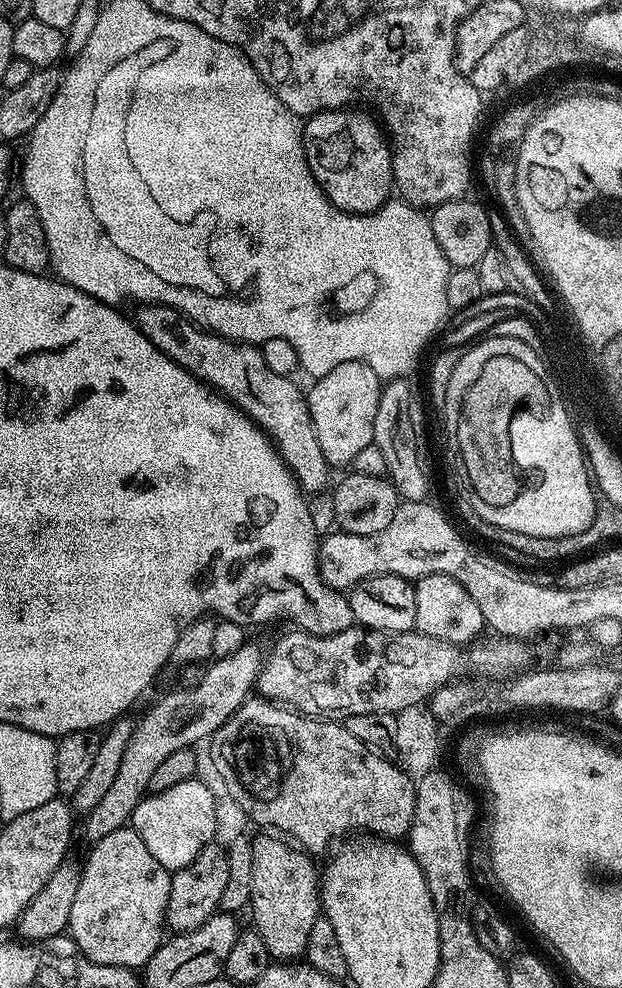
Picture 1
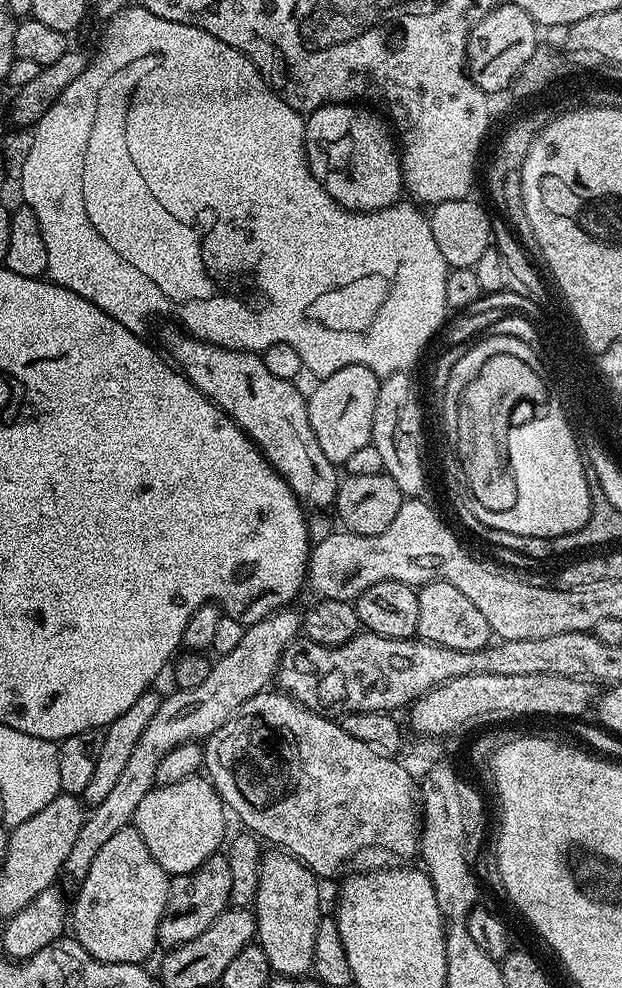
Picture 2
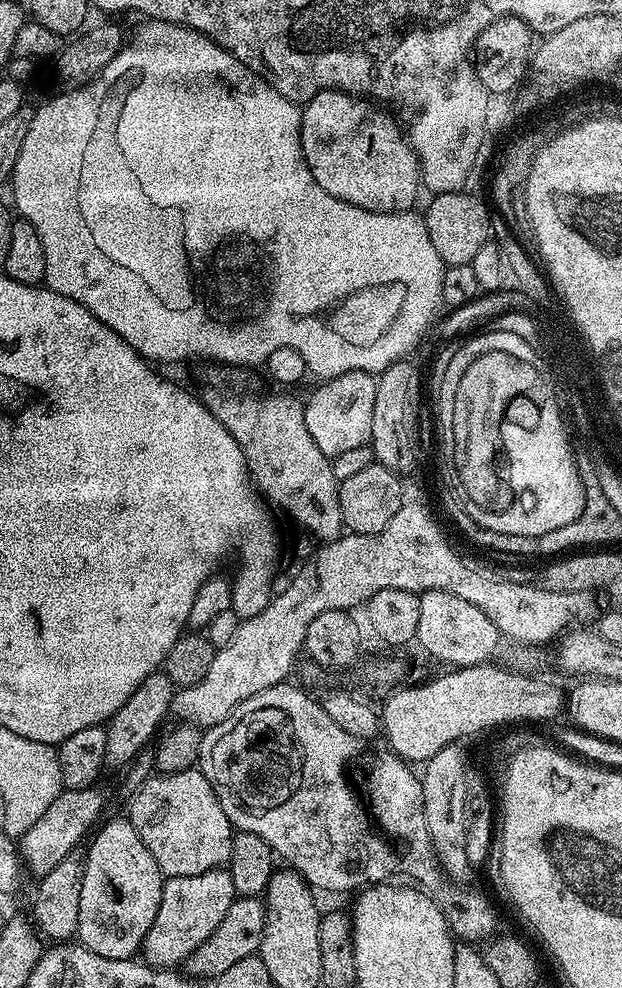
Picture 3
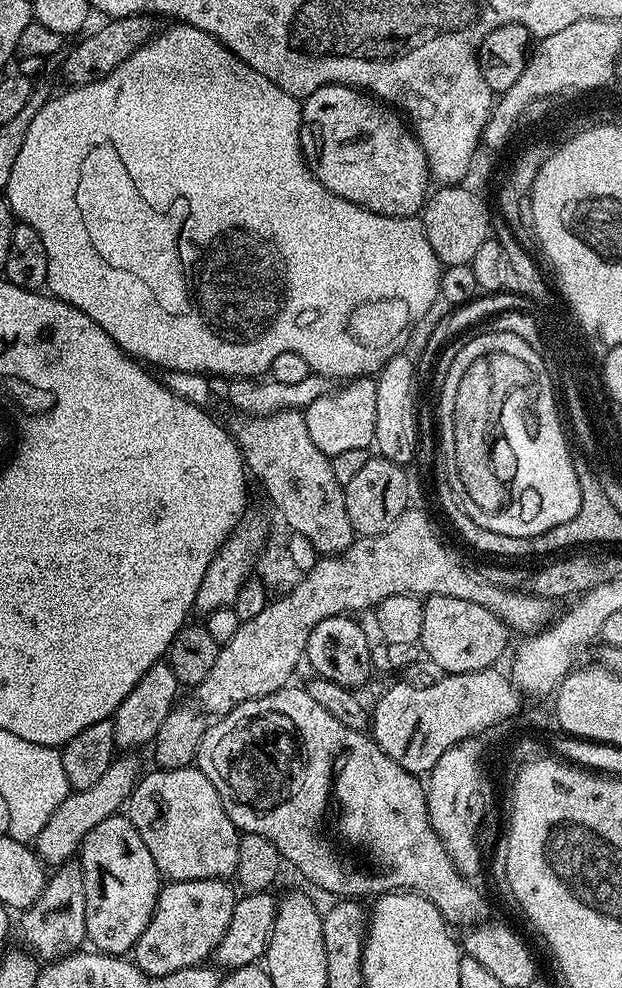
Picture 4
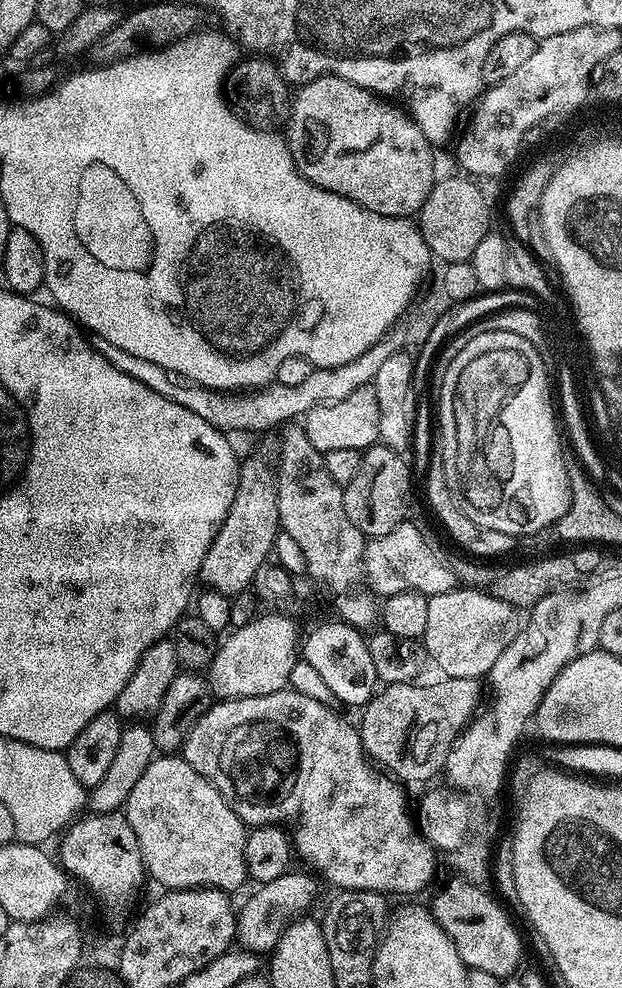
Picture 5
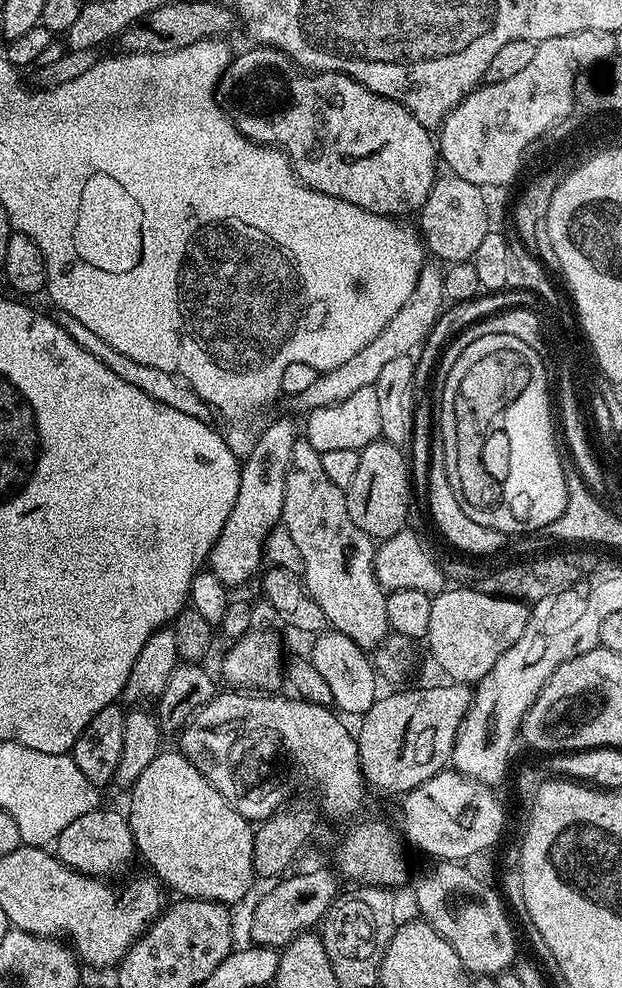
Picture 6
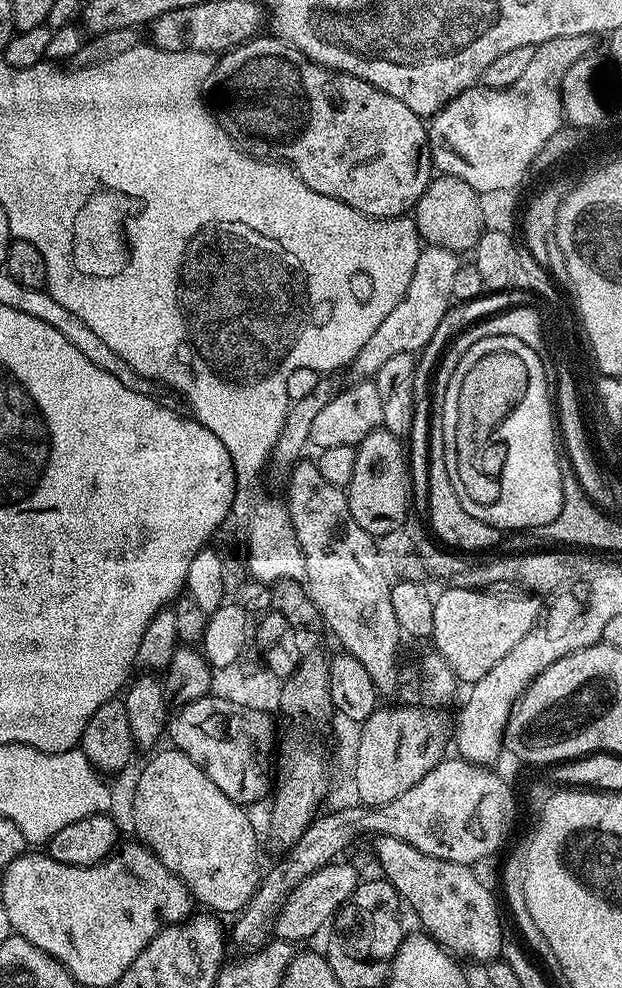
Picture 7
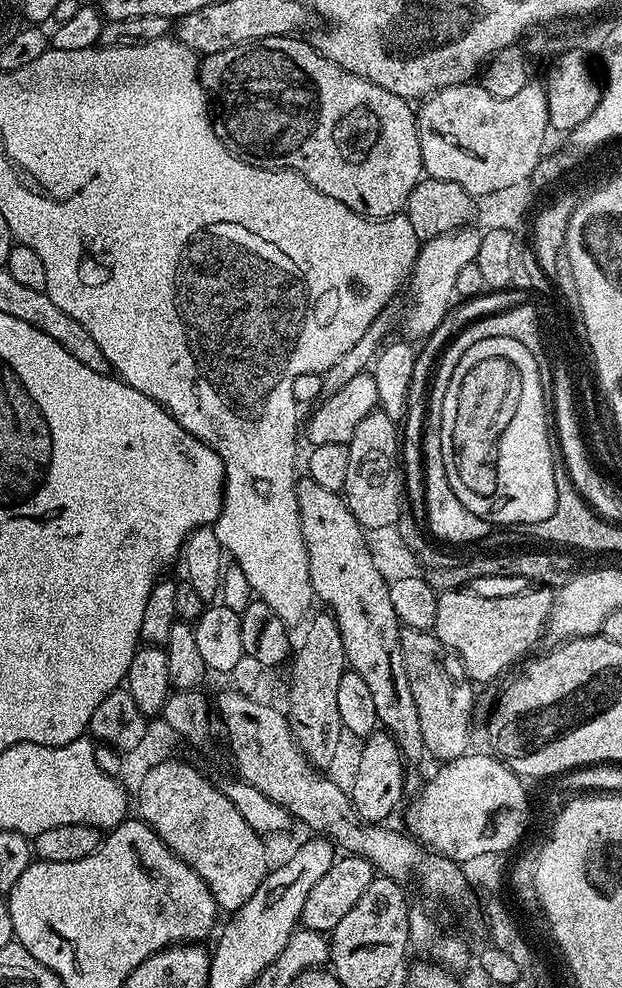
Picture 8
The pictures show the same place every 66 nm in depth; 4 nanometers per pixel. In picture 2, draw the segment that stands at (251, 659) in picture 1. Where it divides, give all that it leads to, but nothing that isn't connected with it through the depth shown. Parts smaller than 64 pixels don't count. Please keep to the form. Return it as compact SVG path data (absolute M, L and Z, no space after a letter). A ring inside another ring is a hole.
M292 610L270 612L257 624L247 625L242 642L238 642L230 654L219 657L213 663L209 676L199 686L172 690L169 696L165 695L161 699L158 714L154 714L154 718L150 718L150 726L142 730L142 738L138 738L138 746L134 746L131 751L117 784L104 801L91 805L85 815L84 825L78 830L78 838L64 863L65 877L69 876L73 882L84 880L86 874L90 874L90 862L94 862L94 854L98 854L102 845L112 835L118 834L118 830L132 824L138 802L142 802L142 798L146 798L146 794L156 784L158 765L162 763L162 758L166 758L166 754L170 754L170 750L174 750L174 746L207 741L231 716L236 715L244 703L273 683L282 654L302 632L301 613L288 611Z

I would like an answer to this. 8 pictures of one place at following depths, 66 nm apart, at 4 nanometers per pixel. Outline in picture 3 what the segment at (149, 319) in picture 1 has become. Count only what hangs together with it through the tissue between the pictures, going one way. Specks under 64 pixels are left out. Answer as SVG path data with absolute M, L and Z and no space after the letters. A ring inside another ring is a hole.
M217 362L207 367L204 389L198 392L198 399L222 426L226 426L234 442L238 442L257 489L269 501L274 500L290 519L297 520L305 528L301 529L317 541L337 539L344 522L340 509L340 481L334 478L330 457L318 450L314 438L310 438L310 430L306 430L303 403L287 396L284 390L252 392L256 388L256 376L252 373L255 371L247 367Z

